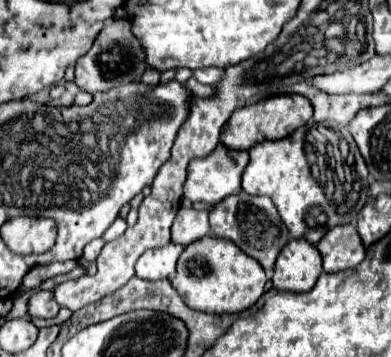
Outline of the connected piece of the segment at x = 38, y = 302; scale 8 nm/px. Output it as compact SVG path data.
M39 292L29 300L29 318L55 318L59 312L59 304L55 302L51 292Z

